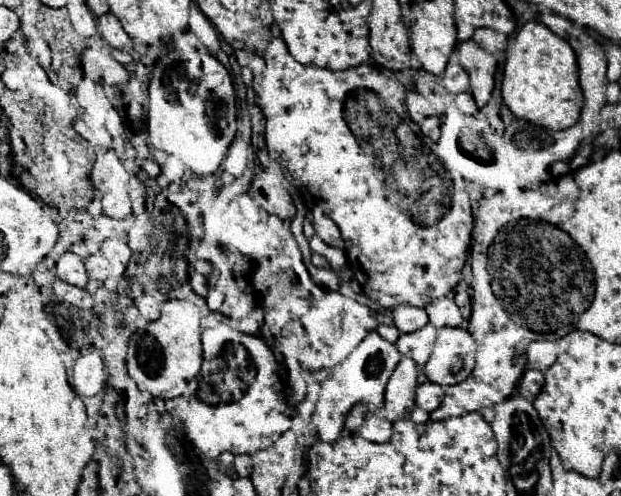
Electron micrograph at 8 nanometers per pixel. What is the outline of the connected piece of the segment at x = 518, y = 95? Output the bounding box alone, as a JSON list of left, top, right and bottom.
[501,21,581,131]

